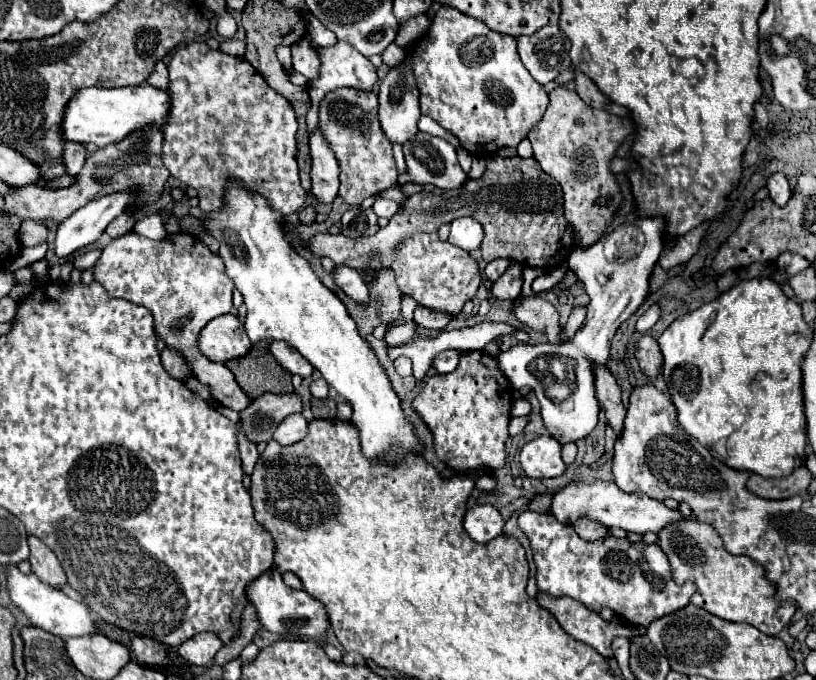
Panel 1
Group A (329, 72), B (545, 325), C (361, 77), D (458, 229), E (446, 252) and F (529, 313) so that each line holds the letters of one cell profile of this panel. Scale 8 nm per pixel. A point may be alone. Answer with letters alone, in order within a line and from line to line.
A C
B F
D
E

